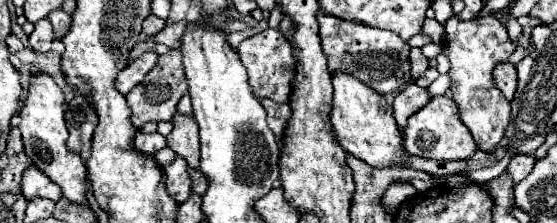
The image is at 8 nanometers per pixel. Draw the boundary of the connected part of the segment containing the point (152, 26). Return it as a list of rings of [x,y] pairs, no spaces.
[[[147,16],[147,20],[143,22],[143,34],[147,34],[147,36],[151,36],[151,34],[157,34],[159,30],[163,30],[165,28],[165,20],[161,20],[161,18],[157,18],[157,16]]]

